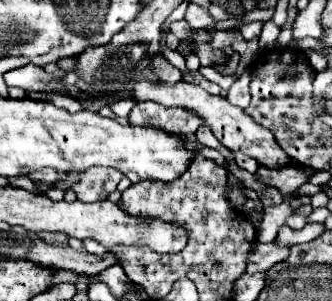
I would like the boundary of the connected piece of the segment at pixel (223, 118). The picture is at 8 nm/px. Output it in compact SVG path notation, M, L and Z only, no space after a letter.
M137 81L135 83L135 99L137 101L155 101L155 103L161 103L165 107L187 107L187 109L195 111L199 117L203 117L203 121L213 129L215 137L227 149L241 151L241 153L257 159L257 163L263 167L287 167L287 165L291 165L291 157L279 147L279 143L275 141L275 137L271 135L269 129L255 123L243 109L231 105L227 99L209 95L199 85L191 85L185 81L179 81L175 85L165 85L165 83L157 83L157 81Z

